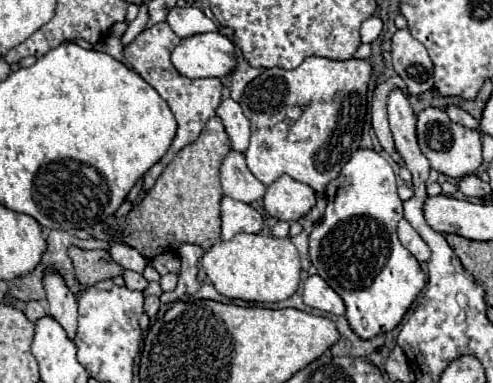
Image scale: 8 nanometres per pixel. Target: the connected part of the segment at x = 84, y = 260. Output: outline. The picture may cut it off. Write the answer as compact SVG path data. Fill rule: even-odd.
M71 246L69 258L73 262L75 276L83 286L93 286L101 280L123 274L123 268L109 256L107 250L83 250Z

